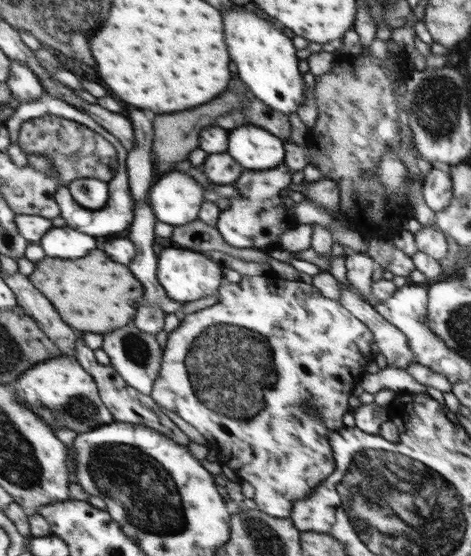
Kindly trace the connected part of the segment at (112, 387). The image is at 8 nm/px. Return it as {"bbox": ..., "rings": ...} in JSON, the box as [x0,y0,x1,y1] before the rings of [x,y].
{"bbox":[76,333,191,447],"rings":[[[81,333],[77,335],[79,335],[79,337],[77,337],[76,340],[76,357],[85,367],[85,370],[88,370],[89,374],[93,376],[93,379],[96,379],[101,400],[103,400],[103,403],[109,408],[109,411],[112,412],[116,421],[129,422],[129,424],[135,424],[137,426],[147,426],[161,431],[161,434],[164,434],[164,436],[171,438],[174,442],[180,443],[185,447],[191,444],[191,438],[189,438],[165,412],[161,412],[161,408],[155,404],[156,401],[151,395],[145,396],[145,394],[142,394],[139,390],[131,387],[112,364],[103,365],[97,362],[93,348],[89,348],[89,346],[85,344]]]}

